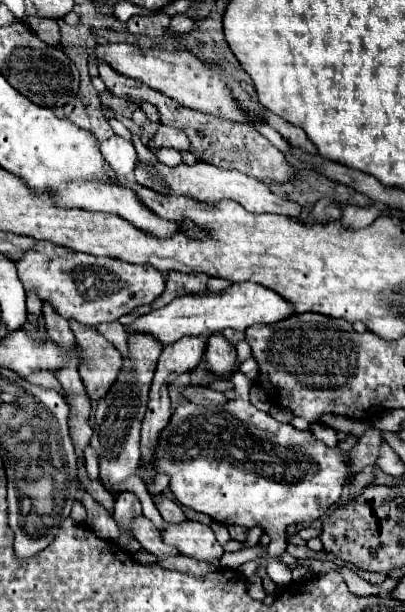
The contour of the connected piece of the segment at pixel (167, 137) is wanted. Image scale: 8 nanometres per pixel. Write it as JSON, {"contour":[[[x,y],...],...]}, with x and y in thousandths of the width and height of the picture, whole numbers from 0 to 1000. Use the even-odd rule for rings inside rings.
{"contour":[[[393,204],[388,217],[363,230],[363,240],[373,247],[402,243],[402,240],[422,240],[437,247],[472,247],[472,234],[462,227],[462,217],[452,211],[437,208],[417,208],[417,204]]]}

